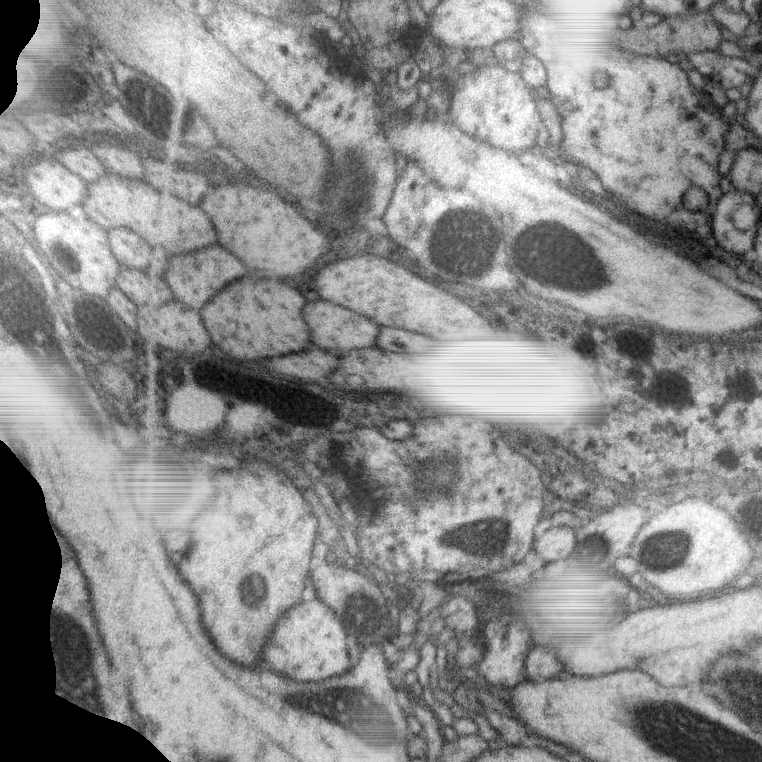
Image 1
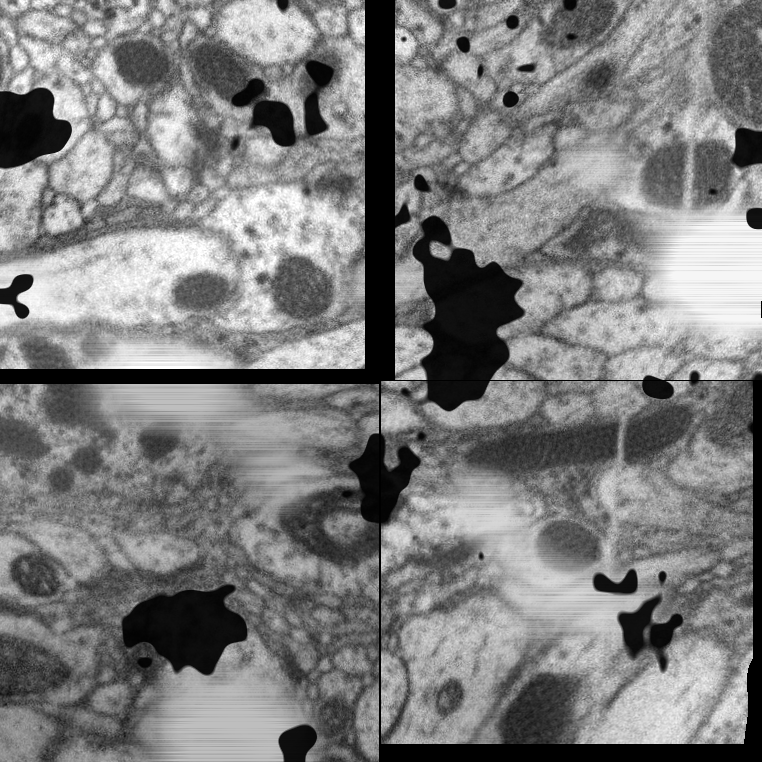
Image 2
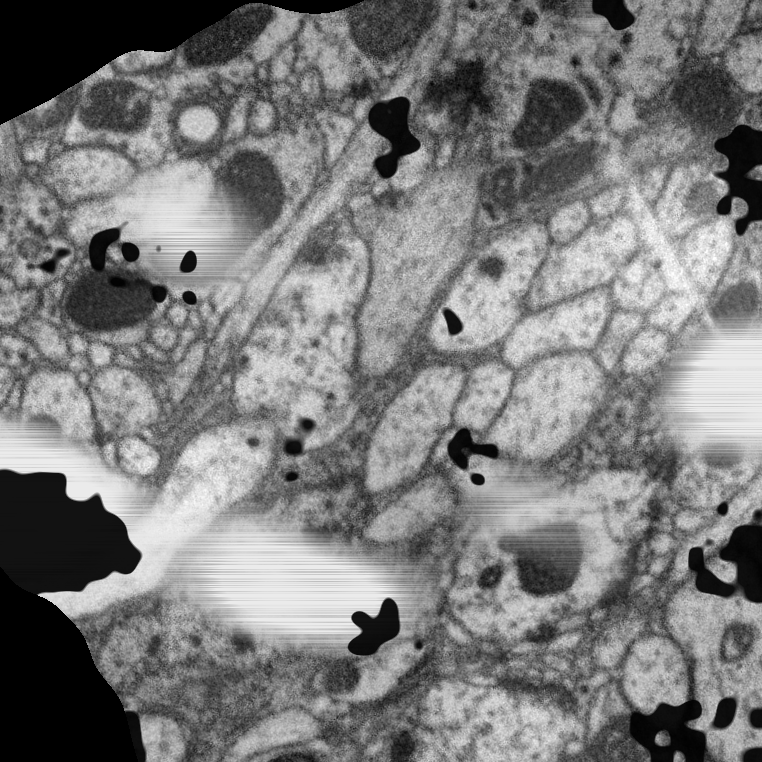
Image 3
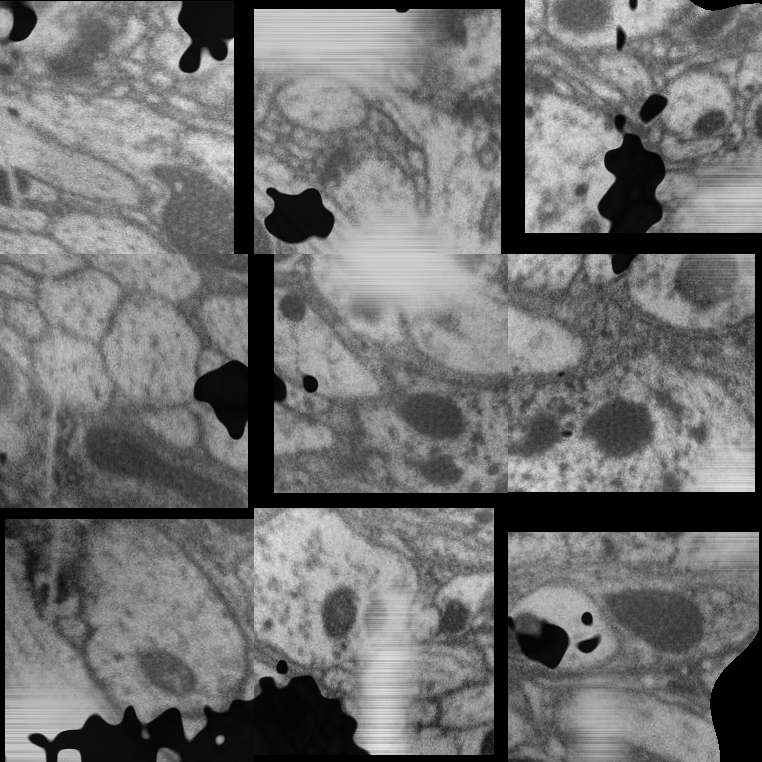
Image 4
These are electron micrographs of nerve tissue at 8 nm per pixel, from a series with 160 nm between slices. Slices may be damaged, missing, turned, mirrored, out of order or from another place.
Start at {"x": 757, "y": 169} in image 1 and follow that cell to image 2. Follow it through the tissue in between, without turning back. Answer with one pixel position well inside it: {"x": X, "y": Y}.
{"x": 83, "y": 171}

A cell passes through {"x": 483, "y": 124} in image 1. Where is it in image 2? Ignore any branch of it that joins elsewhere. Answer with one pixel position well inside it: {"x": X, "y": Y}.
{"x": 264, "y": 150}

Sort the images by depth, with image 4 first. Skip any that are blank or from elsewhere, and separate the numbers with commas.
4, 1, 2, 3

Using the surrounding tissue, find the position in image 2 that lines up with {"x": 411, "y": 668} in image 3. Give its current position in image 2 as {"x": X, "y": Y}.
{"x": 174, "y": 557}

